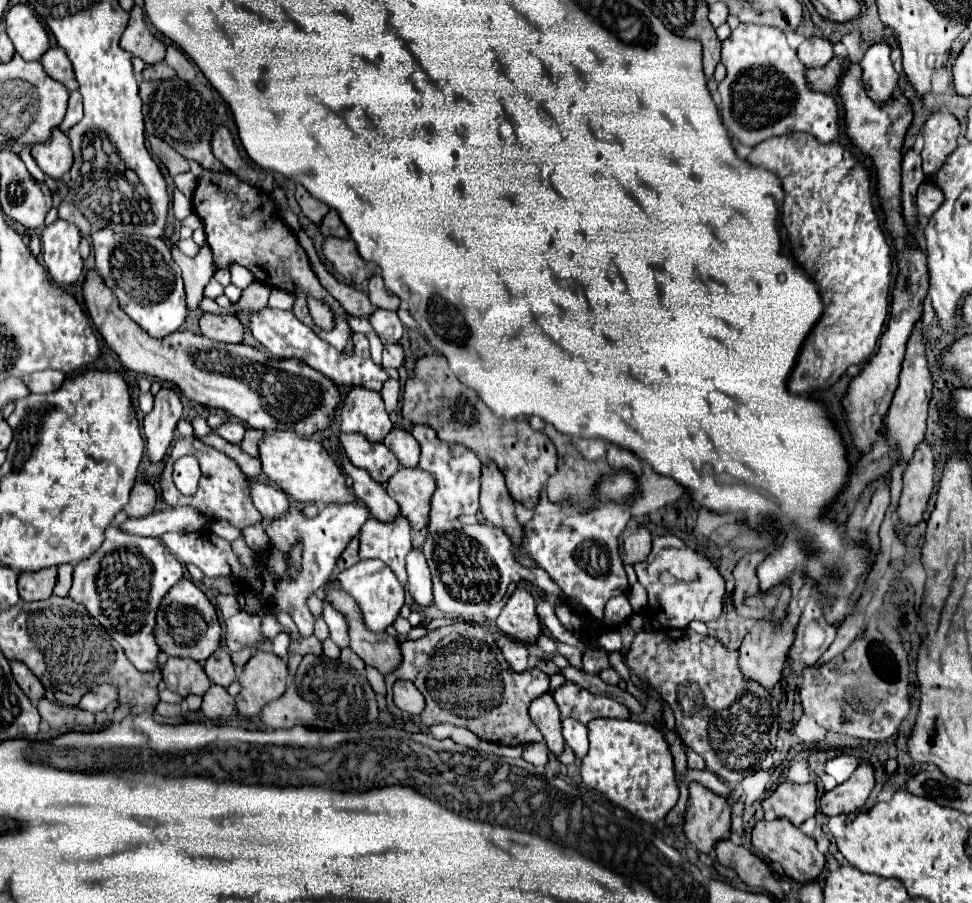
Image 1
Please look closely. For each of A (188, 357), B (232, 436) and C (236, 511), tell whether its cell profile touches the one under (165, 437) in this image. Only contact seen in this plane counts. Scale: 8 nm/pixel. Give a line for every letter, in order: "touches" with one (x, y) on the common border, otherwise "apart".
A: touches (171, 385)
B: apart
C: touches (171, 446)

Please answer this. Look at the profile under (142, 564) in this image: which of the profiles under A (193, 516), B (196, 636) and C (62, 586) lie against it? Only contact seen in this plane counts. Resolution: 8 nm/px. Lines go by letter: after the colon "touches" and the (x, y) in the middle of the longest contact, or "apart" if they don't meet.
A: touches (136, 534)
B: touches (156, 612)
C: touches (72, 581)

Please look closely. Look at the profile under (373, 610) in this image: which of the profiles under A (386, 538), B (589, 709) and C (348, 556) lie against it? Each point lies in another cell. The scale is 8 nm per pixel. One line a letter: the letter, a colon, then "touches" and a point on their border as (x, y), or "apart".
A: touches (388, 567)
B: apart
C: touches (349, 567)

